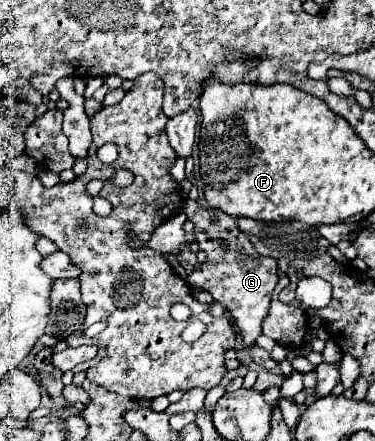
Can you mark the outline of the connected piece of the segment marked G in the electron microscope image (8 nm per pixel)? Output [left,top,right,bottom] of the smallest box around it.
[184,199,278,347]

